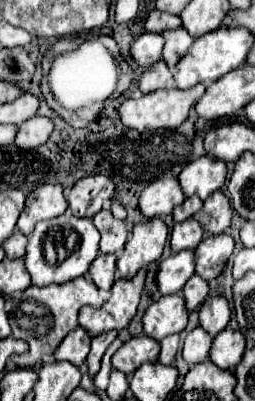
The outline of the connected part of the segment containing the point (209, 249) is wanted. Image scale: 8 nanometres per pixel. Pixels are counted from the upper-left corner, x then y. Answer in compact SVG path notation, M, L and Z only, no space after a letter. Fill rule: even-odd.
M208 234L196 248L196 274L208 282L218 278L232 252L234 240L230 234Z

